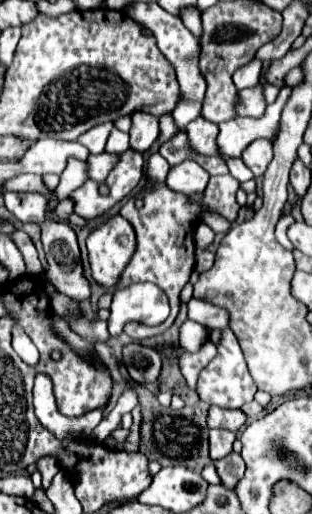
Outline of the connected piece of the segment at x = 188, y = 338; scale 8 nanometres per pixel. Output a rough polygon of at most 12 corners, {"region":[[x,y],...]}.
{"region":[[193,320],[179,328],[179,346],[197,352],[205,328]]}

